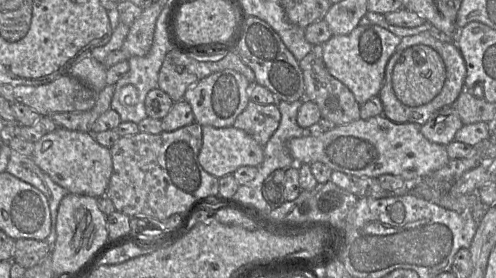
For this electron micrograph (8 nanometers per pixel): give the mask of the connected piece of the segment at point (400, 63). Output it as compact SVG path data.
M414 45L396 62L392 88L402 104L419 107L440 93L445 79L446 67L439 53L426 45Z

